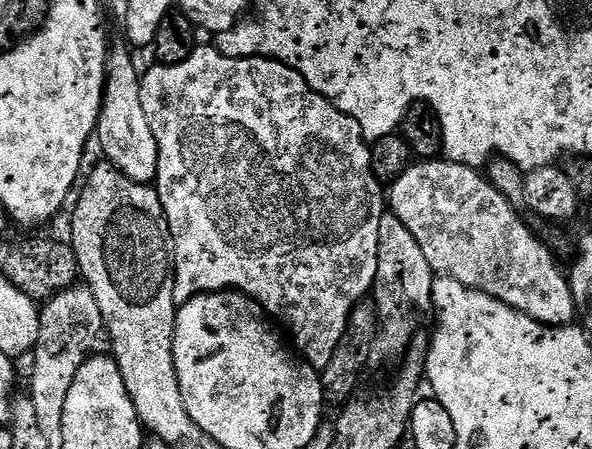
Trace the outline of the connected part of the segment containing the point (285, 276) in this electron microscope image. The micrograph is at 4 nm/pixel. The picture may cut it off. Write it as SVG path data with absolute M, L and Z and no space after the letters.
M196 47L185 63L155 63L152 66L141 77L141 107L145 107L145 116L149 118L149 127L153 127L153 139L157 139L159 148L157 188L163 199L171 242L175 244L173 299L176 306L185 304L199 293L244 293L257 302L264 313L291 332L296 345L294 348L307 364L320 371L329 367L329 359L333 359L333 351L337 351L337 343L341 343L345 335L351 312L374 290L377 275L377 247L385 212L385 189L373 175L371 150L363 137L362 127L349 115L343 114L329 98L315 91L298 71L279 61L272 61L270 57L226 57L219 53L218 48Z

